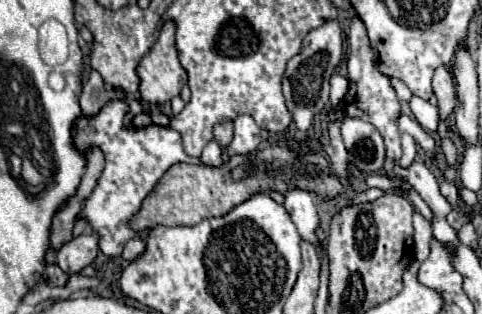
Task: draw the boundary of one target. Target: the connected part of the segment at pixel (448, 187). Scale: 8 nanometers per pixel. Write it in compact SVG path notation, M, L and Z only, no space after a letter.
M447 180L447 184L445 184L445 182L439 182L439 188L441 188L443 196L449 200L449 203L452 206L455 206L455 204L457 204L457 201L460 199L456 184L451 184L451 182Z

